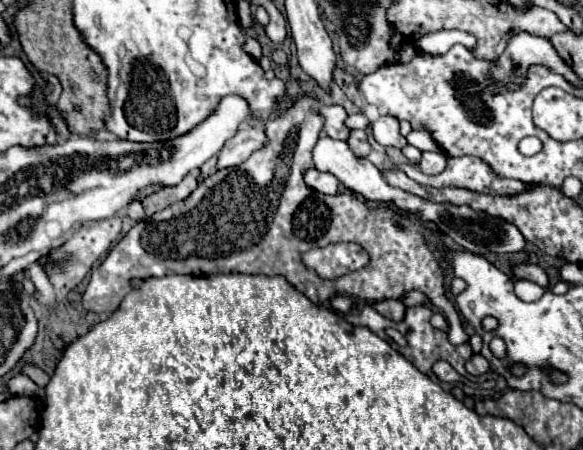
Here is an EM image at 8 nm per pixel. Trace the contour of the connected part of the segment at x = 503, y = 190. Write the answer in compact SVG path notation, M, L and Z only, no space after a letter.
M450 157L446 169L434 177L424 175L418 165L400 163L394 167L424 187L460 187L488 195L516 195L526 187L522 181L502 181L478 157Z

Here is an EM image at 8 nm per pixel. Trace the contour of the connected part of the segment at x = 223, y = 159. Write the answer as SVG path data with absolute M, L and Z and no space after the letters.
M244 127L232 139L228 139L218 153L218 169L240 165L250 157L250 153L266 145L266 131L262 127Z

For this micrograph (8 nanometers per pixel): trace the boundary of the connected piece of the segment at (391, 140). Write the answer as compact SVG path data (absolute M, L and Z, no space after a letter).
M384 115L376 123L372 123L372 135L380 145L394 145L400 149L407 145L406 138L400 135L398 119L390 115Z

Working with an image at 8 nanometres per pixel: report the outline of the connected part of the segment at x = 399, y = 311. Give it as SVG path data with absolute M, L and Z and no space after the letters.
M392 299L374 303L374 309L376 309L380 315L384 315L386 319L392 319L392 321L396 321L396 323L402 321L402 317L406 315L406 305L404 305L402 301L392 301Z

